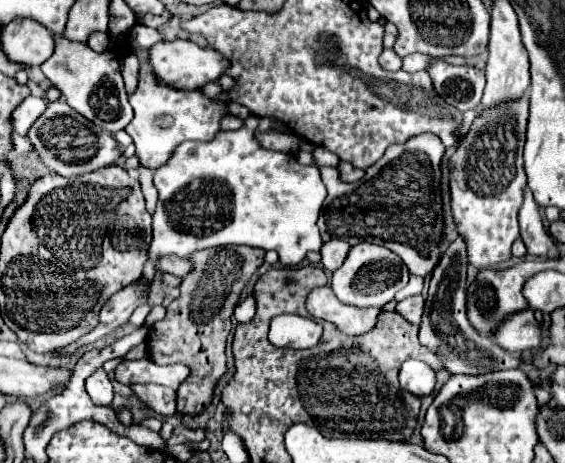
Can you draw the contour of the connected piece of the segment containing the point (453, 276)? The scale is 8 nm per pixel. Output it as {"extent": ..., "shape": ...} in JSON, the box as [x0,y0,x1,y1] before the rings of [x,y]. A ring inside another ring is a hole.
{"extent":[419,235,523,375],"shape":[[[459,235],[443,253],[437,269],[433,271],[427,301],[425,301],[425,313],[419,329],[419,341],[433,353],[437,353],[445,365],[447,371],[453,375],[483,375],[499,369],[513,369],[523,363],[523,357],[515,357],[507,353],[505,349],[497,347],[489,337],[477,333],[473,325],[467,319],[467,247],[463,237]]]}

